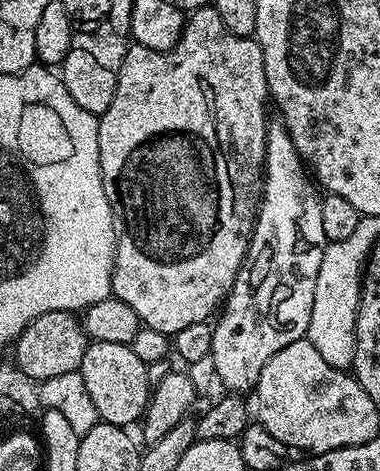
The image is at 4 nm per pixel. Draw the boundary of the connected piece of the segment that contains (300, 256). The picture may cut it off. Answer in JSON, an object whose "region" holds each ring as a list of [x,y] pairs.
{"region":[[[271,121],[266,128],[266,173],[262,205],[258,207],[258,218],[254,221],[254,235],[250,238],[246,258],[224,303],[222,319],[220,314],[212,326],[214,335],[209,361],[214,362],[219,380],[230,389],[227,391],[235,395],[249,395],[249,390],[251,393],[258,385],[264,364],[268,364],[268,360],[276,356],[280,348],[288,348],[288,344],[306,337],[316,292],[316,276],[320,272],[320,260],[327,243],[324,223],[320,221],[322,200],[319,187],[312,181],[306,163],[296,152],[296,144],[292,144],[292,136],[281,121]]]}

